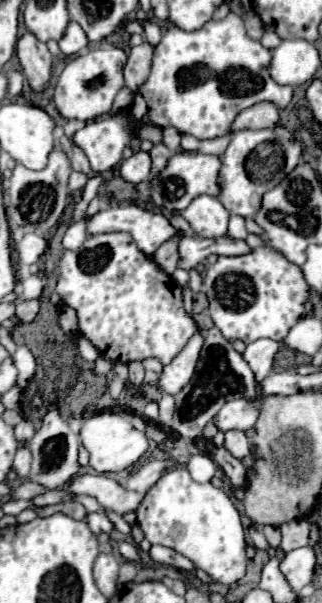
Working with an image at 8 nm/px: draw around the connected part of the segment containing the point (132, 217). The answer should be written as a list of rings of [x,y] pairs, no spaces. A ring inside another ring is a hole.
[[[111,205],[101,209],[87,221],[87,233],[125,231],[133,237],[137,247],[151,255],[159,245],[173,239],[177,229],[161,213],[151,213],[137,205]]]

